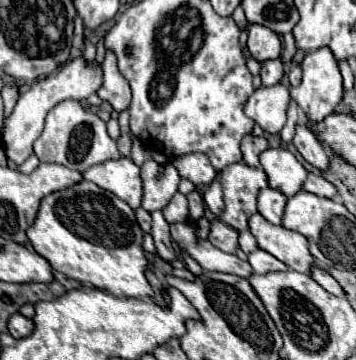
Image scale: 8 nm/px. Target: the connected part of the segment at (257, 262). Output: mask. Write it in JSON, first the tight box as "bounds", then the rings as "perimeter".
{"bounds":[248,249,288,275],"perimeter":[[[256,249],[254,253],[250,253],[248,263],[252,265],[254,273],[260,273],[260,275],[270,273],[270,271],[286,271],[288,269],[282,261],[278,261],[274,255],[266,253],[264,249]]]}

